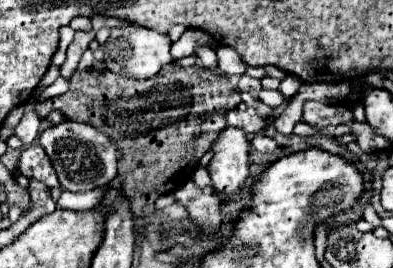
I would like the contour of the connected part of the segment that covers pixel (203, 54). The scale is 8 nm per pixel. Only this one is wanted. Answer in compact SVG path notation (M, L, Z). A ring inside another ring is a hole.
M202 44L200 48L196 48L194 54L198 56L198 60L202 62L204 68L216 68L216 54L214 54L214 50L210 46Z

